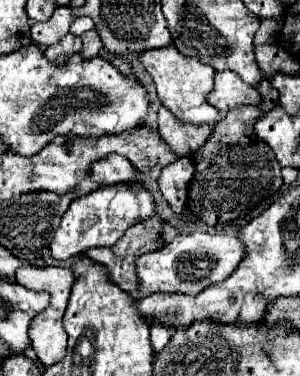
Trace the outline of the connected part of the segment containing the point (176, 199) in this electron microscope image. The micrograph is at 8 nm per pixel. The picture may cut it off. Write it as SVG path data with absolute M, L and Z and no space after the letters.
M179 157L161 169L161 175L157 179L159 189L169 201L171 209L185 219L191 219L191 215L187 215L187 181L191 181L193 171L195 167L191 157Z

